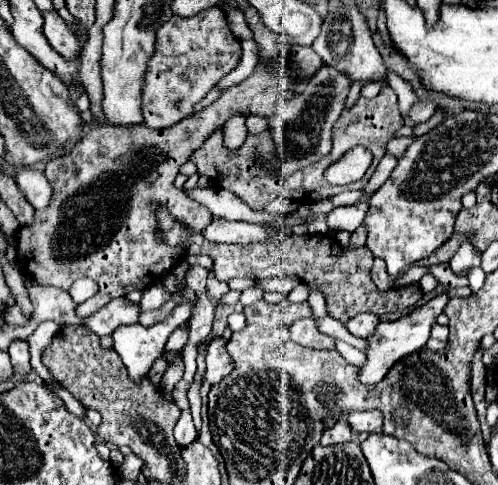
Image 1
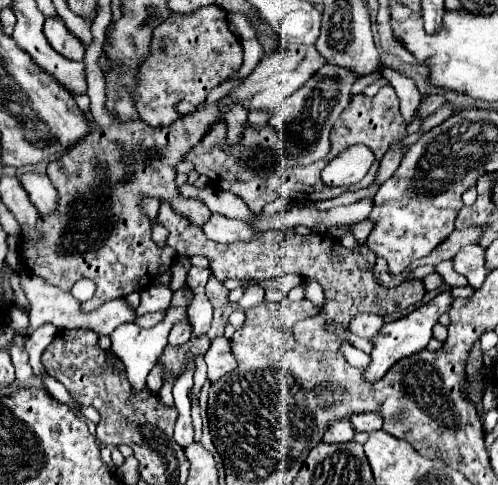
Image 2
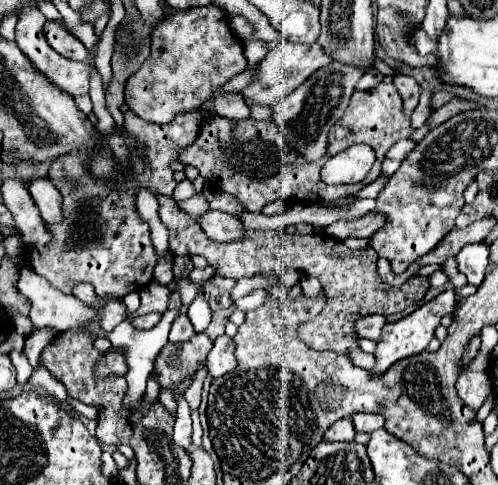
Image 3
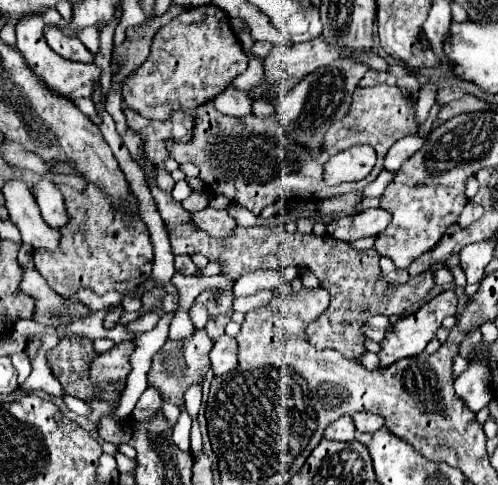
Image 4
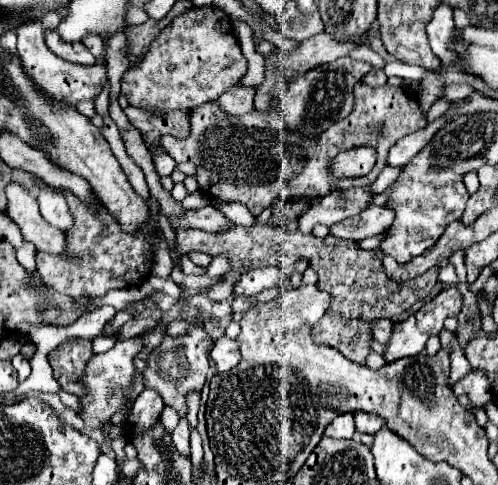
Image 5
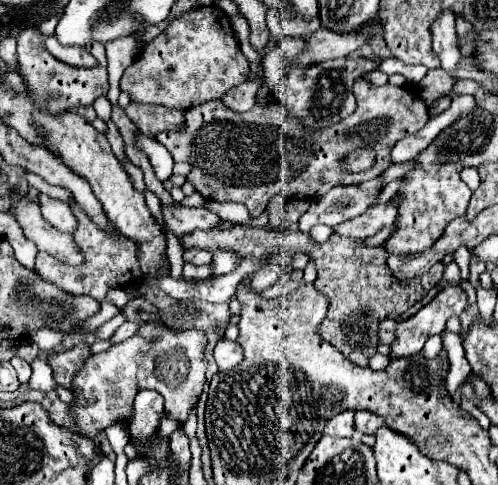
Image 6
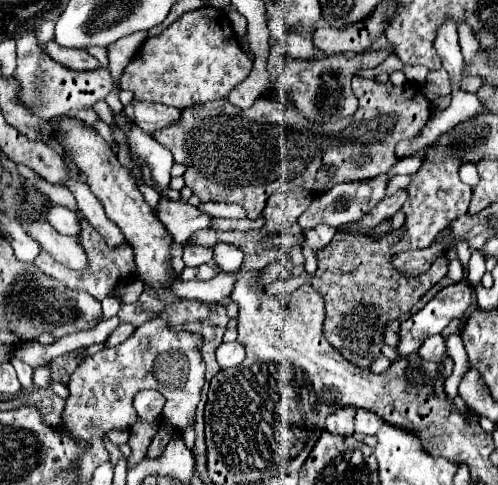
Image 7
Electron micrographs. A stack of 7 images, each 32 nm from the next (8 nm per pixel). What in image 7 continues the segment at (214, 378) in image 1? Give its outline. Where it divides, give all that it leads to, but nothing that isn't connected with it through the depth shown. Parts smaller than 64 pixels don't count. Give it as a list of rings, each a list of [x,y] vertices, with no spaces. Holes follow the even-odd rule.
[[[222,342],[216,348],[216,362],[222,370],[232,368],[244,360],[244,348],[240,342]]]

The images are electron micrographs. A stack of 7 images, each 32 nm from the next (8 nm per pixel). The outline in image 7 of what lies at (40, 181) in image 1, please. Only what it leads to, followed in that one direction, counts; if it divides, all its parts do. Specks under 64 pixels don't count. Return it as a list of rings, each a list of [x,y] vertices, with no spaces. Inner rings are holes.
[[[48,202],[48,208],[44,208],[44,218],[46,218],[60,234],[78,236],[78,232],[80,232],[80,222],[78,222],[76,214],[74,214],[72,210],[68,210],[66,206]]]

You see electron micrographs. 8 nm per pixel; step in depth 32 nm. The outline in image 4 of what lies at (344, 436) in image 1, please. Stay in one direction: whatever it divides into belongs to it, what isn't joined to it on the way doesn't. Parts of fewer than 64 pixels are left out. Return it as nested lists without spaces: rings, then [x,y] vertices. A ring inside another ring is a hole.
[[[342,416],[326,428],[324,438],[328,438],[328,440],[354,440],[354,434],[356,434],[356,428],[354,428],[352,418]]]

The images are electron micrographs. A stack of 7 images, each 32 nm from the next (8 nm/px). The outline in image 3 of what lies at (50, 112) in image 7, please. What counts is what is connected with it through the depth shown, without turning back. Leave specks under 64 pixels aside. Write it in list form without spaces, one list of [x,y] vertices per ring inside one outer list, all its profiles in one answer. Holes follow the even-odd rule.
[[[24,4],[24,8],[20,8],[18,14],[18,24],[16,24],[16,44],[18,48],[30,58],[30,62],[42,72],[46,74],[48,80],[52,80],[52,84],[56,84],[60,90],[68,92],[70,96],[82,96],[88,94],[88,76],[90,76],[90,66],[86,62],[74,62],[74,60],[64,60],[64,56],[60,56],[58,52],[52,52],[52,48],[48,48],[48,42],[44,40],[44,32],[42,26],[46,22],[44,14],[38,8],[32,8],[32,4]]]

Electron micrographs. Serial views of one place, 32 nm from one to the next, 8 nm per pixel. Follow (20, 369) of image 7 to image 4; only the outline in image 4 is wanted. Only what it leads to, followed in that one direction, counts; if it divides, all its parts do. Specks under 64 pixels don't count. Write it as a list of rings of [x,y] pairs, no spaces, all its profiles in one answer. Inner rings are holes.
[[[18,352],[18,354],[12,354],[10,356],[12,358],[12,364],[14,364],[14,368],[16,368],[16,372],[18,372],[18,382],[22,384],[26,378],[28,378],[28,372],[30,372],[30,366],[28,366],[28,356],[24,354],[24,352]]]

